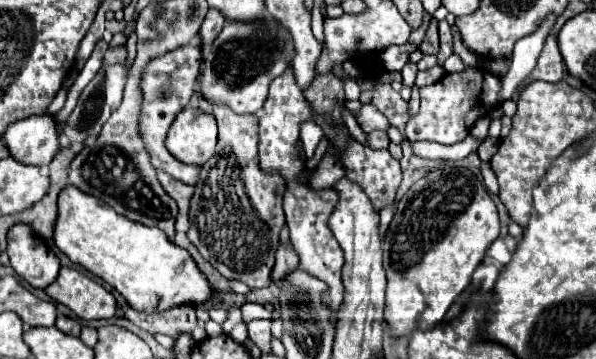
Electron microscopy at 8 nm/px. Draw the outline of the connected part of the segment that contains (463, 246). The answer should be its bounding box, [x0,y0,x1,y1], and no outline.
[383,166,499,340]

